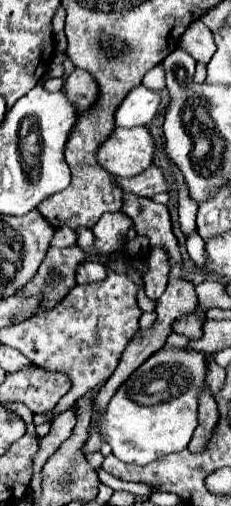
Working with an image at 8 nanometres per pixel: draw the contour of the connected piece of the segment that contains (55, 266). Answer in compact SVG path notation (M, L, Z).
M77 246L49 248L43 264L35 274L35 280L21 288L19 296L43 294L47 298L47 308L53 308L75 286L75 266L83 260L85 254Z

